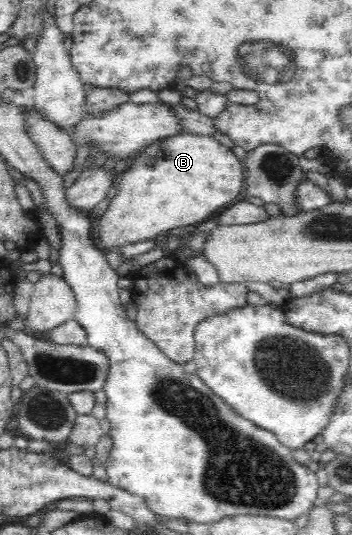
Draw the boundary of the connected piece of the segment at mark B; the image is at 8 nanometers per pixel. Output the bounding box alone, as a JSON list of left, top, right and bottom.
[92,132,244,252]

